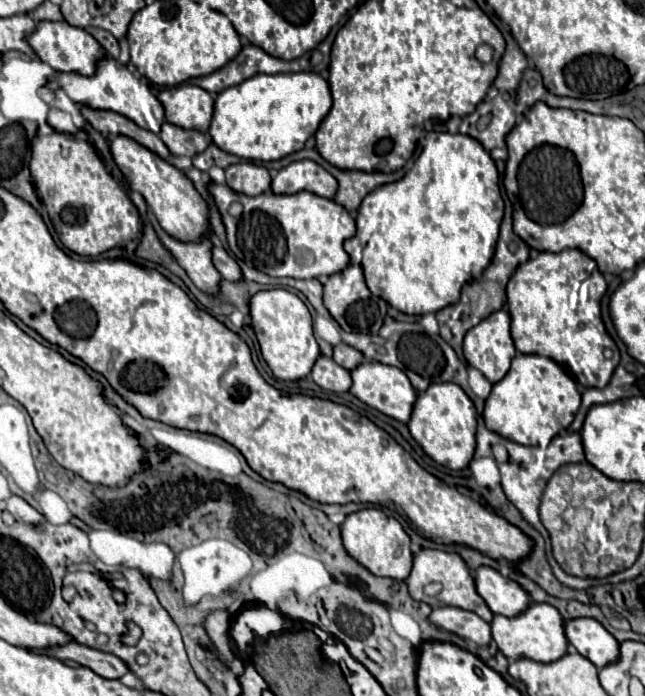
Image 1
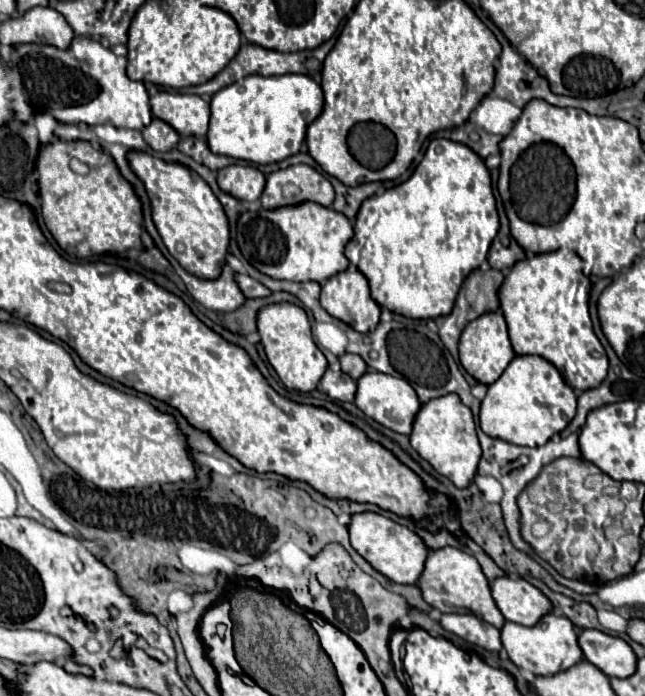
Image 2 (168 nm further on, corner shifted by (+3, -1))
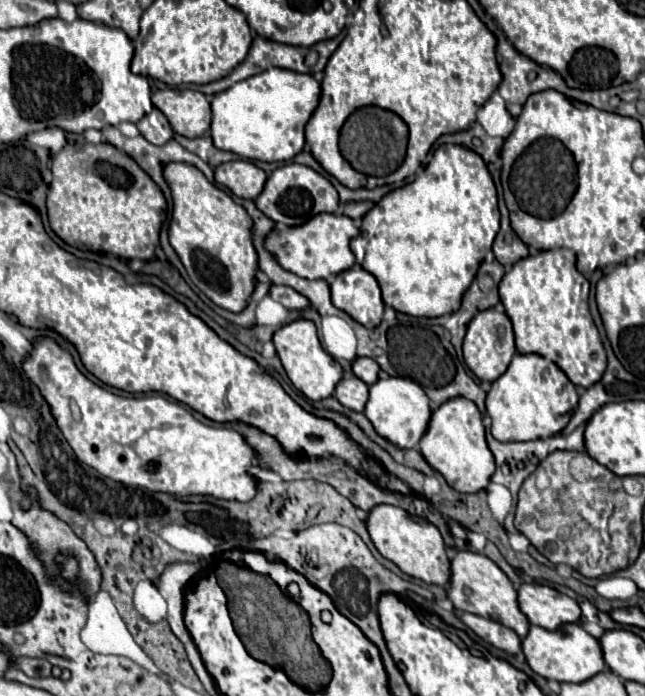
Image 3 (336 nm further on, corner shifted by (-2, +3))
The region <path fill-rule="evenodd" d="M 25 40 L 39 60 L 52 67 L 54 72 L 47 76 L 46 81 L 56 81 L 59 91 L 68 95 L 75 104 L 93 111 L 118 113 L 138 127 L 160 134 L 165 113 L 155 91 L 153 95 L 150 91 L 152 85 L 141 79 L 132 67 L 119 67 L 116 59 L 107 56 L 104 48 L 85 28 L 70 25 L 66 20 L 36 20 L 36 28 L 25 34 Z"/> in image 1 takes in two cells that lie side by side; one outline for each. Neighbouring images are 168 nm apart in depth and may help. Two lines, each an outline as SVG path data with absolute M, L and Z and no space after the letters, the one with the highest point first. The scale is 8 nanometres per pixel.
M36 20L36 28L33 29L32 33L25 34L25 40L29 49L32 49L39 60L48 63L53 71L75 71L76 73L91 75L96 71L97 60L107 56L104 48L90 33L87 33L85 28L70 25L66 20Z
M106 56L99 58L96 62L94 74L85 75L75 71L55 70L47 76L46 81L56 81L60 92L68 97L78 106L93 109L99 112L114 112L124 116L133 124L148 129L152 133L160 134L161 125L165 122L164 108L156 96L152 85L141 79L136 71L130 66L119 67L116 59Z

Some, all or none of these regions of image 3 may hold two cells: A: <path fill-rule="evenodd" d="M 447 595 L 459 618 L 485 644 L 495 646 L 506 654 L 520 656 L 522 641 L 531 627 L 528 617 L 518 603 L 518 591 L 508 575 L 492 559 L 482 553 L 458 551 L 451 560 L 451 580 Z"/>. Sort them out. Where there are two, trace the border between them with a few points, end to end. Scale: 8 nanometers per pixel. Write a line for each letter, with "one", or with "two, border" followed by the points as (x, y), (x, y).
A: two, border (460, 613), (475, 613), (495, 619), (513, 629), (523, 638)

